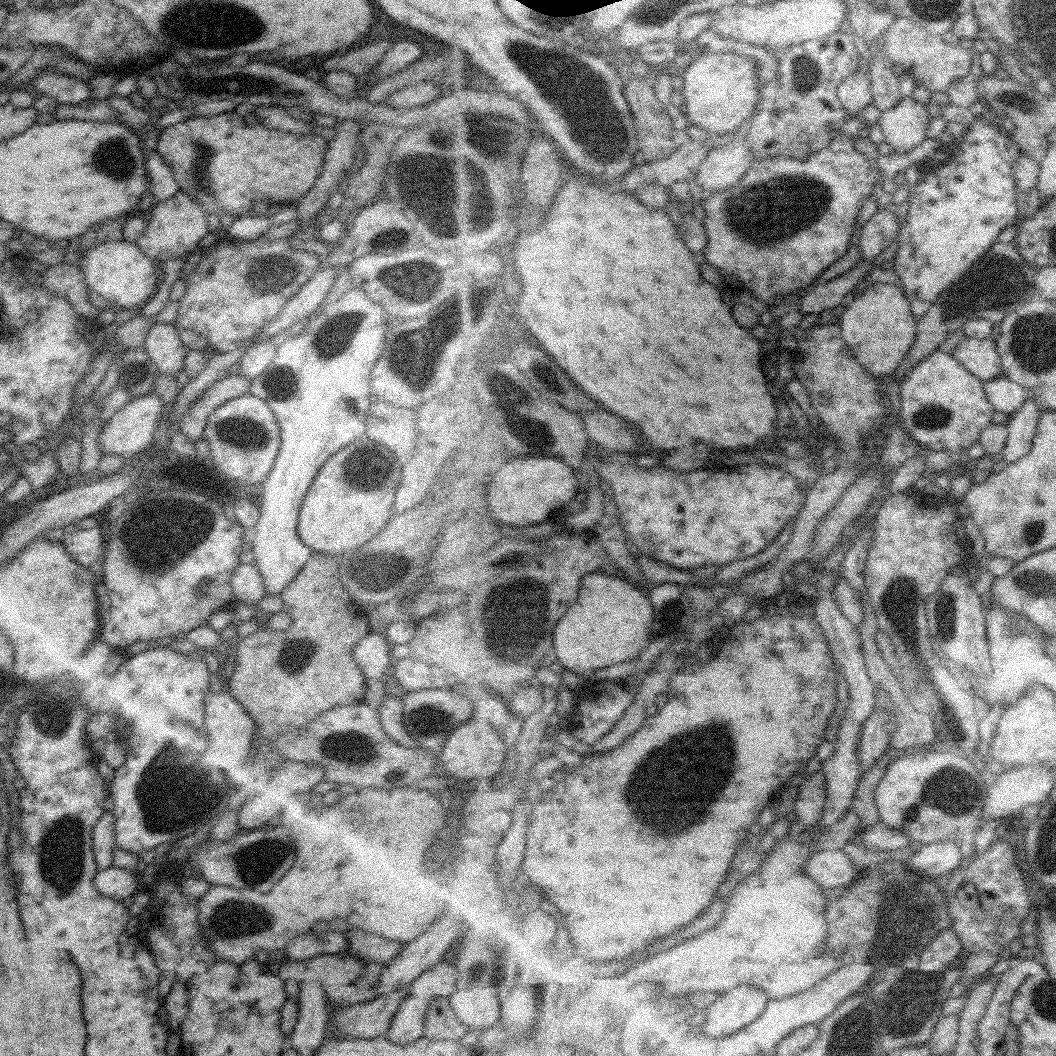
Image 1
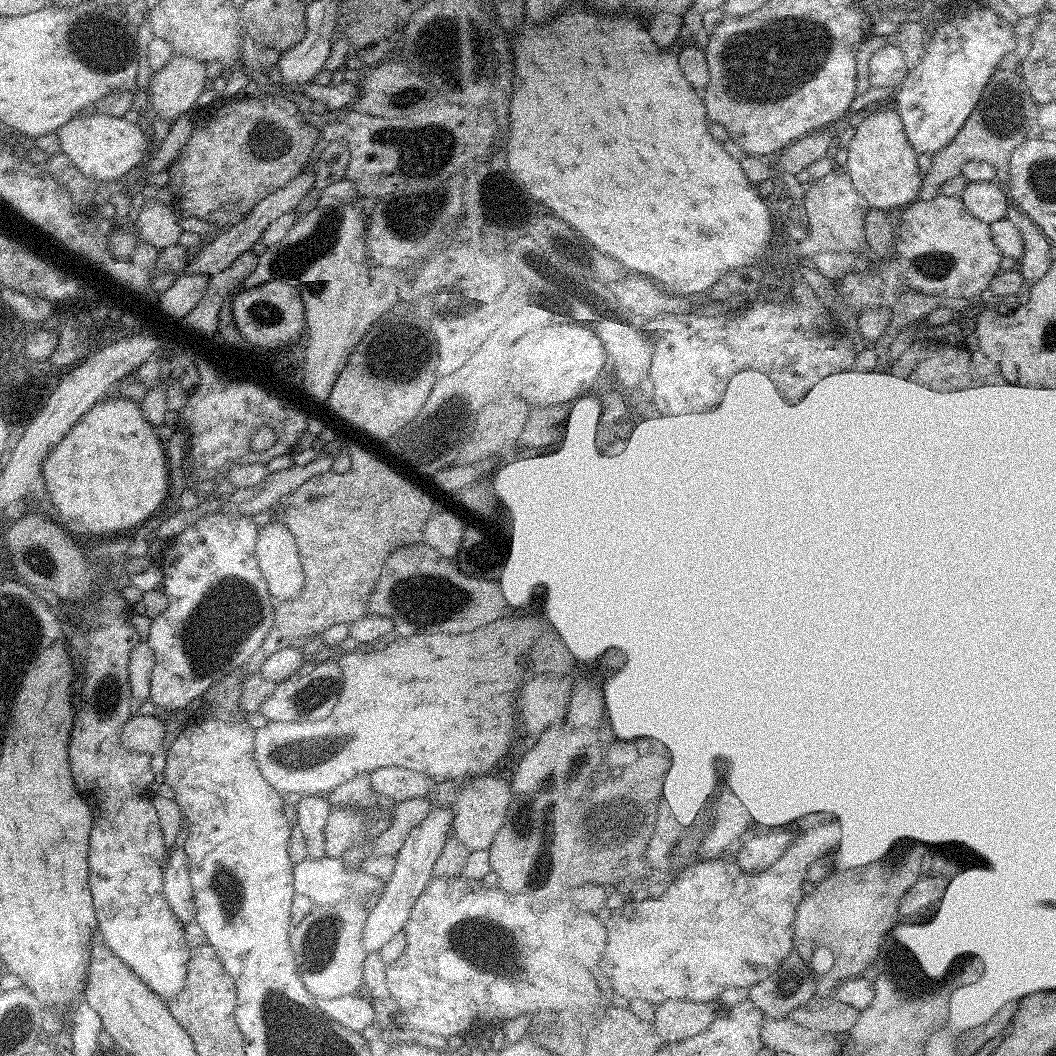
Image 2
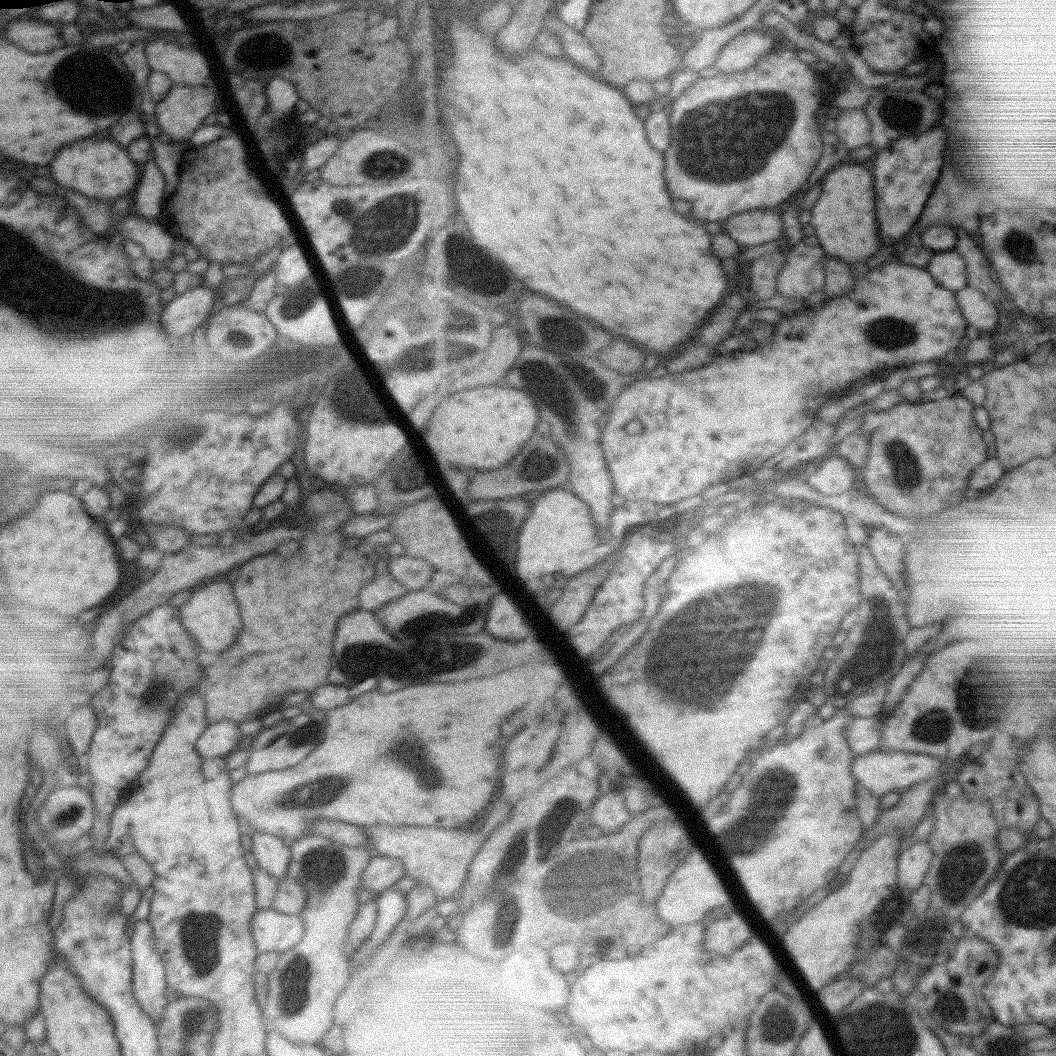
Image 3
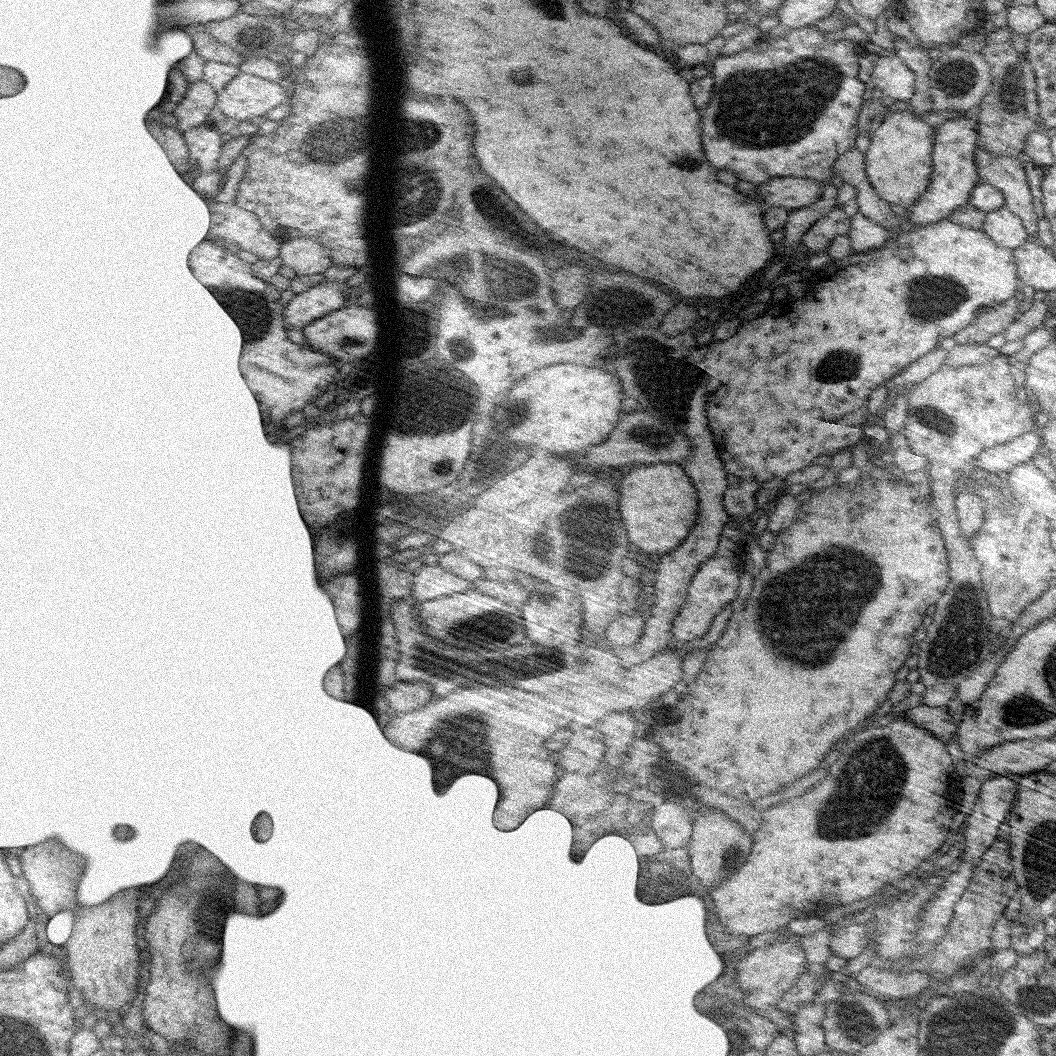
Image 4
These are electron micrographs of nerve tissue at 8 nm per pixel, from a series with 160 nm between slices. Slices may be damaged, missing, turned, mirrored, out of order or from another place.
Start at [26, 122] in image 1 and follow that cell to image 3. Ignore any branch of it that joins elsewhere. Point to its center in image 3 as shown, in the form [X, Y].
[39, 37]

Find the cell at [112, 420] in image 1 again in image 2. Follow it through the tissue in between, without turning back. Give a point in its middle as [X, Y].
[182, 298]

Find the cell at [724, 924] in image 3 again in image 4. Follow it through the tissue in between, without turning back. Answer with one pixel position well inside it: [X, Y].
[767, 974]

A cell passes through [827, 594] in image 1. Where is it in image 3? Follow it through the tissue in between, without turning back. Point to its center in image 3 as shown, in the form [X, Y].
[791, 826]

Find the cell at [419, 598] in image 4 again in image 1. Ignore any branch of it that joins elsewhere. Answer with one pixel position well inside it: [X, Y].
[389, 711]

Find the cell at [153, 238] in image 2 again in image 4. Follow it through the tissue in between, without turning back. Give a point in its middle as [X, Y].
[222, 221]

